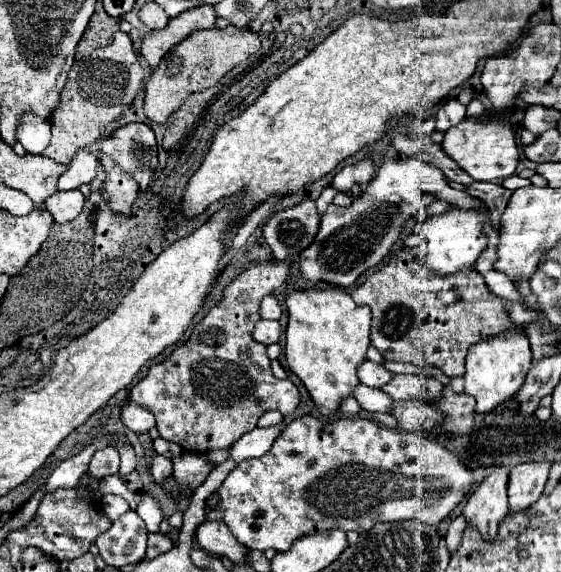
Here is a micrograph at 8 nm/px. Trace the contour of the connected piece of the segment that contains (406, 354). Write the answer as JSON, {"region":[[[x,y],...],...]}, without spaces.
{"region":[[[403,246],[395,250],[393,256],[387,260],[387,264],[375,270],[361,286],[357,286],[351,292],[351,296],[357,304],[367,304],[371,308],[373,314],[371,344],[383,354],[385,360],[409,362],[415,366],[419,366],[421,362],[443,370],[447,376],[465,374],[465,354],[471,344],[481,342],[487,336],[497,336],[507,328],[521,328],[509,320],[507,312],[503,310],[503,298],[495,296],[485,286],[483,276],[475,268],[459,270],[459,274],[431,274],[431,270],[423,266],[423,246],[417,248]]]}

